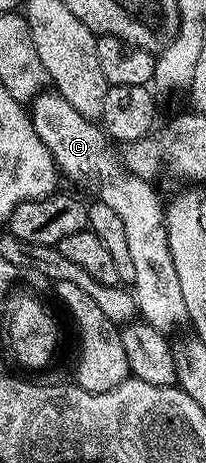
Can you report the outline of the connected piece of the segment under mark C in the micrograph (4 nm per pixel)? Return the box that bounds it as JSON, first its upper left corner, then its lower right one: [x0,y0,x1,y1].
[31,90,187,330]

